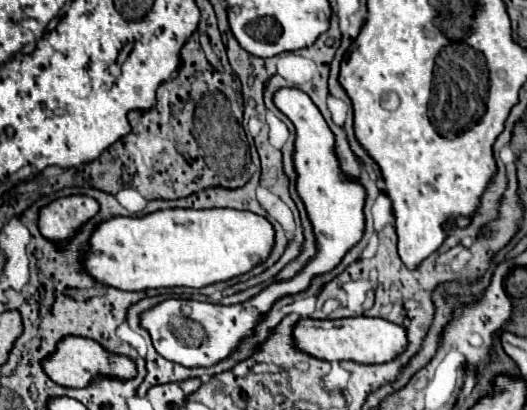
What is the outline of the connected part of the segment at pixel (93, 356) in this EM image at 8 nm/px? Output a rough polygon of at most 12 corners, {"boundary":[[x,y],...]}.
{"boundary":[[62,338],[42,360],[50,380],[84,388],[98,374],[136,376],[130,358]]}

